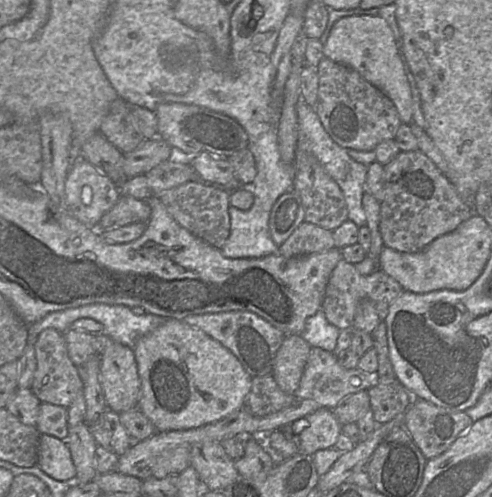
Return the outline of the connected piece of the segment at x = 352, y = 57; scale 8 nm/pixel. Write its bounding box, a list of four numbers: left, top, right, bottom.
[323,15,413,123]

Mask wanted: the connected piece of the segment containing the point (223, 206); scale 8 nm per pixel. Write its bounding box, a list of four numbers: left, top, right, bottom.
[158,180,230,249]

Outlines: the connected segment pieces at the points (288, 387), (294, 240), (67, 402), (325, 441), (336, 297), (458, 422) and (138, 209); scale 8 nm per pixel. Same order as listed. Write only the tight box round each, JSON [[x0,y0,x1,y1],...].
[[272,334,310,395],[279,221,334,258],[31,328,84,408],[291,408,342,456],[321,258,403,330],[404,397,473,460],[98,194,152,230]]

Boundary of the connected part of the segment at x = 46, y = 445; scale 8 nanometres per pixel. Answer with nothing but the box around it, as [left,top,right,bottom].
[37,436,76,481]

